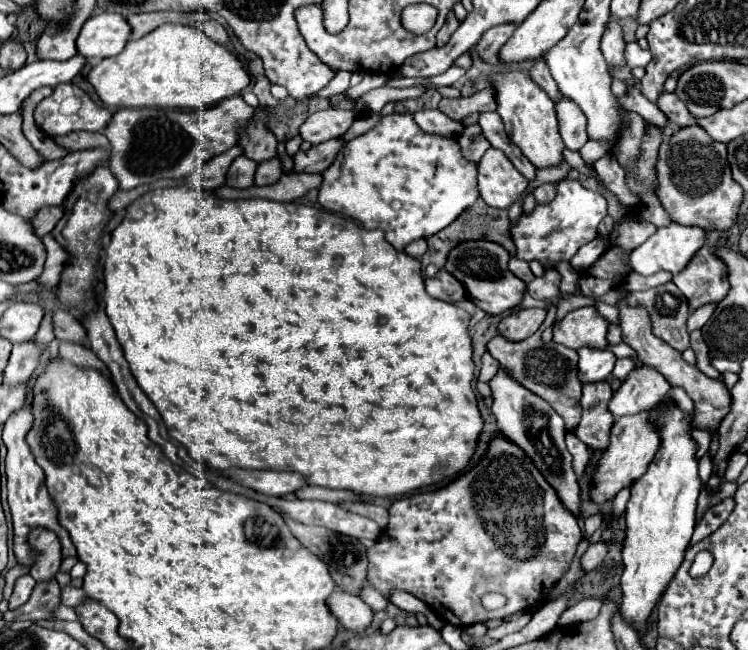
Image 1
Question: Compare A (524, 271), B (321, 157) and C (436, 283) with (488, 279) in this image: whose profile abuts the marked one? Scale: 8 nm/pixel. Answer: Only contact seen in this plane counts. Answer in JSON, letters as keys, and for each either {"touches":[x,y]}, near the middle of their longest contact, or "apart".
{"A":{"touches":[514,273]},"B":"apart","C":{"touches":[457,280]}}

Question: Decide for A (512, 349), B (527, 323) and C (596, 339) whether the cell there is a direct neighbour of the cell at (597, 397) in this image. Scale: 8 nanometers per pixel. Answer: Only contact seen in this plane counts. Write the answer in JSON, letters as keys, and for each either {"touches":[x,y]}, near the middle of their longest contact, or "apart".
{"A":{"touches":[581,409]},"B":"apart","C":"apart"}

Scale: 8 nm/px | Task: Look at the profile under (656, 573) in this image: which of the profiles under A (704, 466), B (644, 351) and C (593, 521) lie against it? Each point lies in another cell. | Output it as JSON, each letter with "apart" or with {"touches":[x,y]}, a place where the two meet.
{"A":{"touches":[698,475]},"B":{"touches":[690,420]},"C":"apart"}

